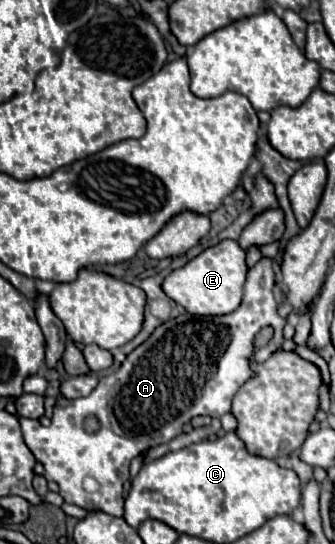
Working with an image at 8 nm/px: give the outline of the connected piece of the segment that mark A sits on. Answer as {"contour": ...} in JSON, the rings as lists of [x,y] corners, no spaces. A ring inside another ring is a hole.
{"contour":[[[262,256],[258,264],[254,264],[248,272],[246,284],[244,284],[244,298],[242,304],[226,314],[226,316],[192,316],[182,314],[176,316],[164,324],[160,324],[152,336],[140,344],[134,352],[130,352],[124,360],[124,364],[110,376],[100,378],[100,384],[92,390],[92,394],[76,400],[68,400],[60,396],[54,406],[54,416],[48,428],[44,428],[38,420],[20,418],[22,434],[36,456],[38,462],[46,468],[46,480],[54,480],[60,486],[60,496],[68,504],[76,504],[84,508],[86,512],[100,510],[110,516],[122,516],[122,486],[130,478],[130,460],[136,458],[140,452],[154,448],[156,442],[166,444],[172,438],[182,434],[182,426],[188,424],[194,416],[210,416],[221,418],[230,412],[232,398],[236,390],[252,378],[252,370],[248,368],[250,360],[262,362],[266,356],[260,356],[260,350],[254,352],[252,340],[258,334],[262,326],[274,326],[274,338],[268,346],[268,354],[274,352],[282,342],[282,328],[286,326],[286,318],[278,314],[278,304],[274,300],[274,286],[276,286],[276,274],[274,274],[274,260]],[[110,408],[114,414],[122,414],[124,418],[120,422],[120,428],[114,428],[110,422]],[[88,414],[94,414],[100,420],[100,430],[96,434],[88,434],[82,426],[84,418]],[[86,478],[92,478],[98,482],[96,492],[88,492],[84,488]]]}

